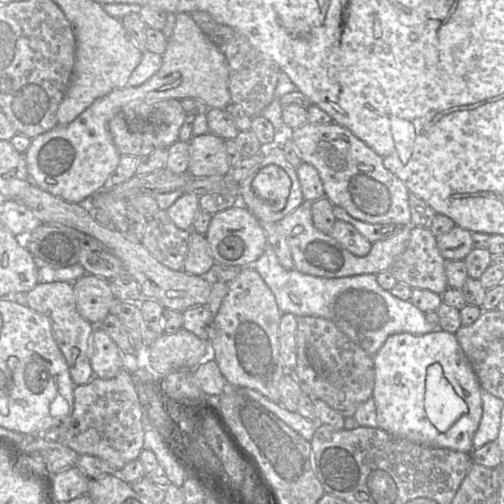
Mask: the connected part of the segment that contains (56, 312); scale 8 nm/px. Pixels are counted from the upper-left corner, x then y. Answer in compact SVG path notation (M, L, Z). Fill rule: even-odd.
M60 281L37 283L27 293L27 305L49 319L53 337L65 356L70 376L75 386L88 383L94 376L90 363L90 339L95 325L83 318L79 313L73 283Z

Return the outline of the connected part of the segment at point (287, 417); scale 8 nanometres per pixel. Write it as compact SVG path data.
M236 388L242 393L247 394L253 400L259 402L270 412L275 414L278 418L284 421L288 426L299 433L304 439L311 442L316 430L318 422L313 422L297 412L291 412L284 408L280 403L270 401L264 395L251 388Z

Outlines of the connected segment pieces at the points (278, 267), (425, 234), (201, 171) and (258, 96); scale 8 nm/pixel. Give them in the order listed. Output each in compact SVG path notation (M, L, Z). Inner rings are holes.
M269 243L264 253L253 263L253 268L273 292L282 314L331 320L341 332L372 357L393 334L422 335L436 329L425 319L424 312L409 300L395 297L380 287L375 274L325 278L304 274L296 269L287 270L279 263Z
M412 226L405 250L390 268L394 278L411 288L427 289L442 295L449 287L445 259L430 229Z
M211 132L191 137L187 172L193 178L229 176L232 166L228 161L225 141Z
M194 11L190 15L226 57L231 102L240 105L251 118L261 115L261 112L276 98L275 89L281 71L277 63L258 51L243 35L230 26L218 23L207 12Z

